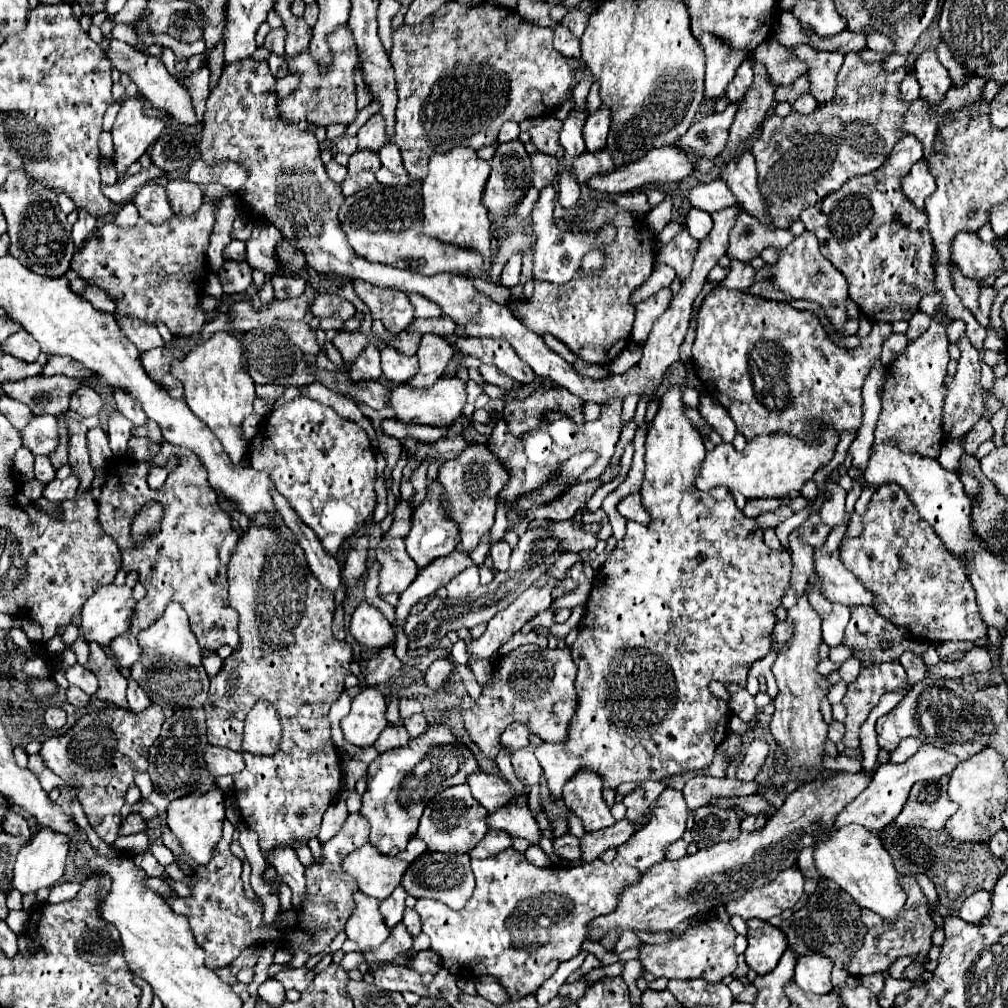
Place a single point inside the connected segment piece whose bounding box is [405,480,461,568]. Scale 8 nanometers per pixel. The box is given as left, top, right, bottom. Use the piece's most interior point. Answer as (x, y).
(432, 535)

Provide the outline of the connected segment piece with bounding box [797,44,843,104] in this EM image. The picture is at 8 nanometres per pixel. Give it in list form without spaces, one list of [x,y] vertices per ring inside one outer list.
[[[807,44],[807,48],[797,50],[797,56],[809,66],[807,78],[811,82],[811,94],[821,104],[829,102],[837,90],[837,74],[843,64],[843,54],[841,52],[817,52]]]

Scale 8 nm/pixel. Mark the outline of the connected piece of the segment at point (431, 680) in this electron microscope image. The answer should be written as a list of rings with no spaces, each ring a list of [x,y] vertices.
[[[443,658],[443,660],[433,662],[433,664],[427,668],[427,676],[425,676],[425,680],[427,680],[427,684],[435,690],[435,688],[441,686],[441,682],[447,680],[449,674],[451,674],[451,662]]]

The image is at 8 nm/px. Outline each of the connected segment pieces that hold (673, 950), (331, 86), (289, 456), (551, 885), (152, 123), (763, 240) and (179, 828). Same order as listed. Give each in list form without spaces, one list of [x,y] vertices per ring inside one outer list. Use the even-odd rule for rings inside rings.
[[[703,920],[691,928],[681,938],[675,938],[667,944],[641,944],[639,946],[639,962],[651,972],[655,978],[667,980],[693,980],[703,978],[707,982],[719,982],[723,976],[733,974],[737,968],[737,954],[733,950],[733,942],[737,938],[735,928],[721,920]]]
[[[337,28],[333,34],[329,34],[329,46],[333,50],[333,66],[325,78],[319,78],[319,70],[315,66],[315,60],[311,58],[309,50],[287,58],[289,70],[301,72],[301,84],[295,92],[291,92],[287,98],[281,102],[281,114],[291,120],[301,120],[307,118],[309,122],[317,126],[329,126],[329,124],[351,124],[355,122],[359,110],[355,104],[355,82],[353,82],[353,70],[359,66],[357,58],[357,46],[353,40],[353,34],[349,28]]]
[[[297,396],[275,404],[249,444],[249,464],[265,470],[301,520],[317,534],[329,554],[337,554],[347,536],[365,524],[375,510],[375,454],[367,432],[341,418],[331,406]],[[337,502],[335,508],[327,506]]]
[[[667,788],[665,794],[659,798],[659,806],[655,816],[645,824],[629,842],[619,846],[617,856],[611,864],[603,864],[601,860],[589,862],[583,866],[549,866],[549,868],[537,868],[525,860],[521,852],[515,848],[503,850],[497,856],[485,858],[485,860],[473,860],[471,868],[475,872],[475,892],[467,906],[463,910],[451,910],[441,902],[435,900],[417,900],[414,909],[421,917],[422,932],[430,939],[430,948],[435,950],[441,960],[443,968],[447,968],[455,976],[463,978],[475,978],[475,976],[495,976],[509,992],[511,998],[527,996],[537,992],[537,988],[553,976],[557,966],[581,952],[581,944],[587,940],[589,922],[597,916],[605,916],[617,908],[617,896],[631,886],[633,882],[639,882],[639,878],[655,864],[665,860],[665,850],[673,842],[677,842],[685,832],[685,820],[689,816],[687,804],[683,800],[683,794],[679,790]]]
[[[137,92],[129,98],[113,124],[113,144],[115,144],[115,168],[123,172],[129,164],[137,162],[139,156],[161,136],[165,128],[165,118],[149,118],[145,114],[145,100]]]
[[[747,212],[737,214],[737,220],[729,232],[729,248],[727,256],[737,258],[741,262],[749,262],[759,256],[763,248],[769,246],[787,246],[793,242],[793,234],[789,230],[771,230],[771,226],[761,224]]]
[[[217,788],[207,794],[189,794],[185,798],[177,798],[167,808],[169,830],[179,840],[183,852],[197,864],[209,862],[209,858],[213,856],[213,848],[217,846],[217,840],[221,840],[221,828],[225,822],[225,806],[221,802],[223,792]]]

